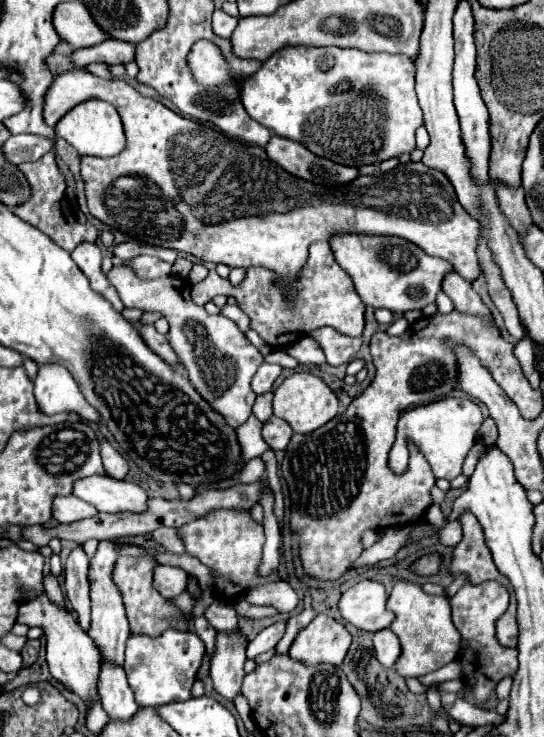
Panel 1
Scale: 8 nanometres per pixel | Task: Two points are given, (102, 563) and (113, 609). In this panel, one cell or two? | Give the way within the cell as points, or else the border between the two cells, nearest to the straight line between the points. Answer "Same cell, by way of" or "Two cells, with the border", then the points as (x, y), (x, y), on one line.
Same cell, by way of (95, 566), (113, 604)

